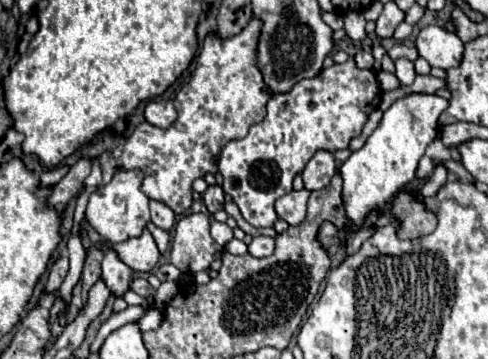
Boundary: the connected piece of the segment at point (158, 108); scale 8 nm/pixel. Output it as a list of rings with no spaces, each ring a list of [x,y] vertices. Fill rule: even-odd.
[[[152,100],[146,106],[144,116],[146,116],[146,122],[150,122],[152,126],[168,128],[176,120],[176,108],[174,108],[174,104],[170,100]]]

